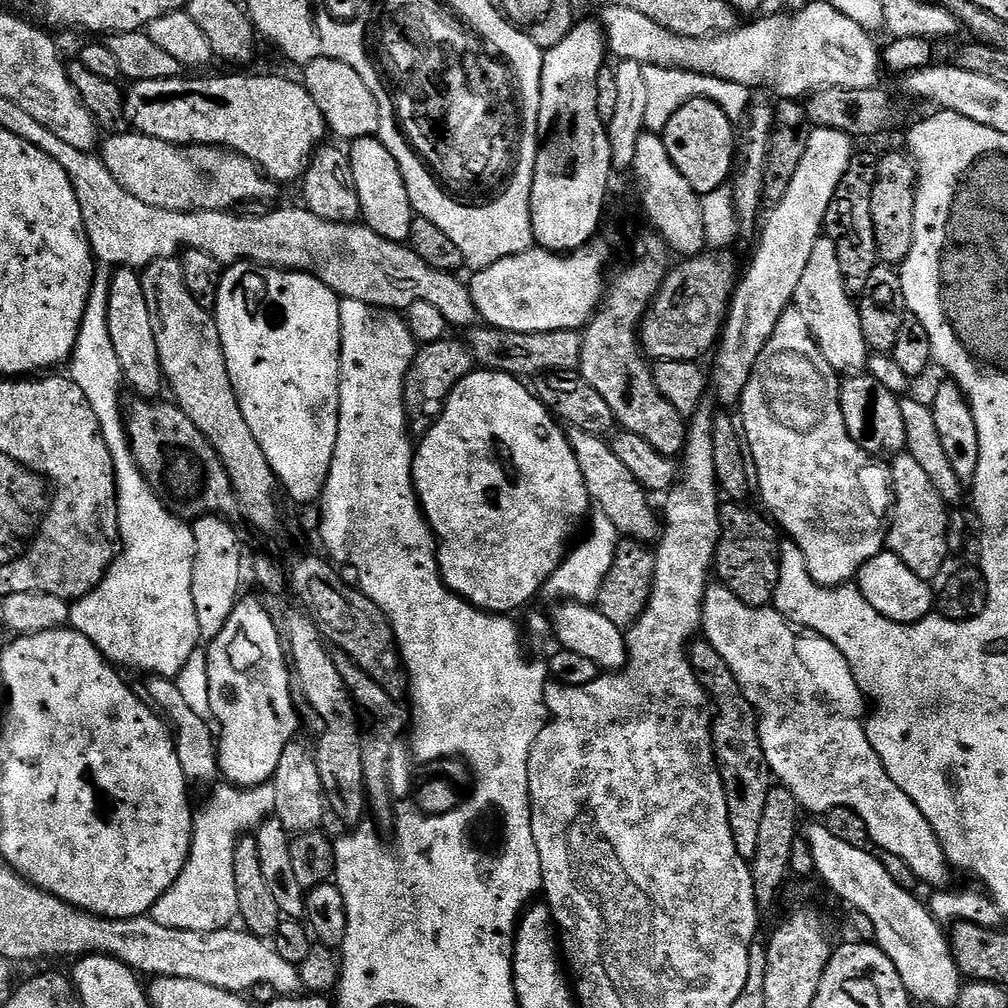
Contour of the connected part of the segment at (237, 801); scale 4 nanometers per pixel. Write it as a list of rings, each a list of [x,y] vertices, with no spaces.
[[[272,783],[259,784],[256,788],[243,789],[240,796],[232,796],[233,789],[223,786],[208,800],[208,808],[195,813],[192,818],[192,845],[186,858],[186,866],[182,866],[182,874],[154,902],[150,913],[158,926],[166,926],[170,930],[194,930],[195,932],[213,932],[229,927],[239,917],[238,889],[234,887],[234,850],[238,846],[240,837],[259,828],[262,821],[269,819],[276,811],[276,795]]]

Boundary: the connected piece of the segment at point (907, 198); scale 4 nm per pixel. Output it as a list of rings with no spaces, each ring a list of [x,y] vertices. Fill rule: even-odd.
[[[888,152],[880,161],[875,161],[876,177],[870,198],[876,255],[883,263],[893,266],[904,263],[904,259],[910,254],[914,242],[914,206],[916,205],[918,177],[911,155],[901,152]]]

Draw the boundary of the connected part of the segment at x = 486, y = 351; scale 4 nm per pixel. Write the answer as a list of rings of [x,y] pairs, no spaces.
[[[473,326],[467,329],[466,336],[473,361],[481,369],[490,372],[506,372],[517,378],[535,378],[543,372],[575,372],[580,366],[582,336],[576,330],[511,332],[501,328]]]

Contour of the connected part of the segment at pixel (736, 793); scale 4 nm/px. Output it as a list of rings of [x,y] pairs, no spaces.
[[[703,638],[697,639],[695,643],[688,649],[688,661],[690,666],[694,670],[694,674],[698,678],[698,682],[704,688],[705,692],[708,693],[708,698],[711,707],[714,709],[712,712],[712,753],[716,755],[716,766],[720,770],[720,777],[724,783],[724,789],[726,790],[726,810],[730,814],[730,830],[734,834],[734,846],[738,846],[738,854],[742,854],[742,858],[751,862],[754,858],[754,850],[758,850],[758,829],[760,823],[762,823],[762,813],[766,806],[766,794],[774,787],[774,777],[768,770],[768,763],[764,757],[764,751],[762,750],[762,742],[760,741],[760,730],[758,727],[758,717],[752,710],[752,704],[744,697],[742,690],[738,686],[738,682],[734,678],[734,674],[730,674],[730,670],[726,666],[726,662],[722,659],[722,654],[718,654],[718,650],[714,650],[714,646],[710,646],[710,642]]]

